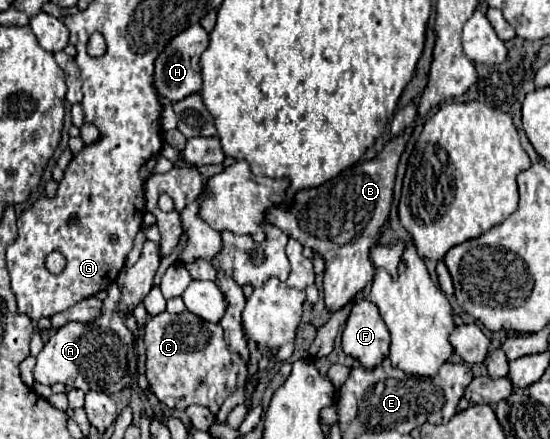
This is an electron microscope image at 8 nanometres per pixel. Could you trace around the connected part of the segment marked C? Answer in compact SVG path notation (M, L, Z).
M162 311L148 319L144 327L146 377L156 397L170 411L184 411L190 405L204 405L218 413L224 399L248 379L248 367L240 355L230 353L218 323L200 319L190 311L172 315Z

